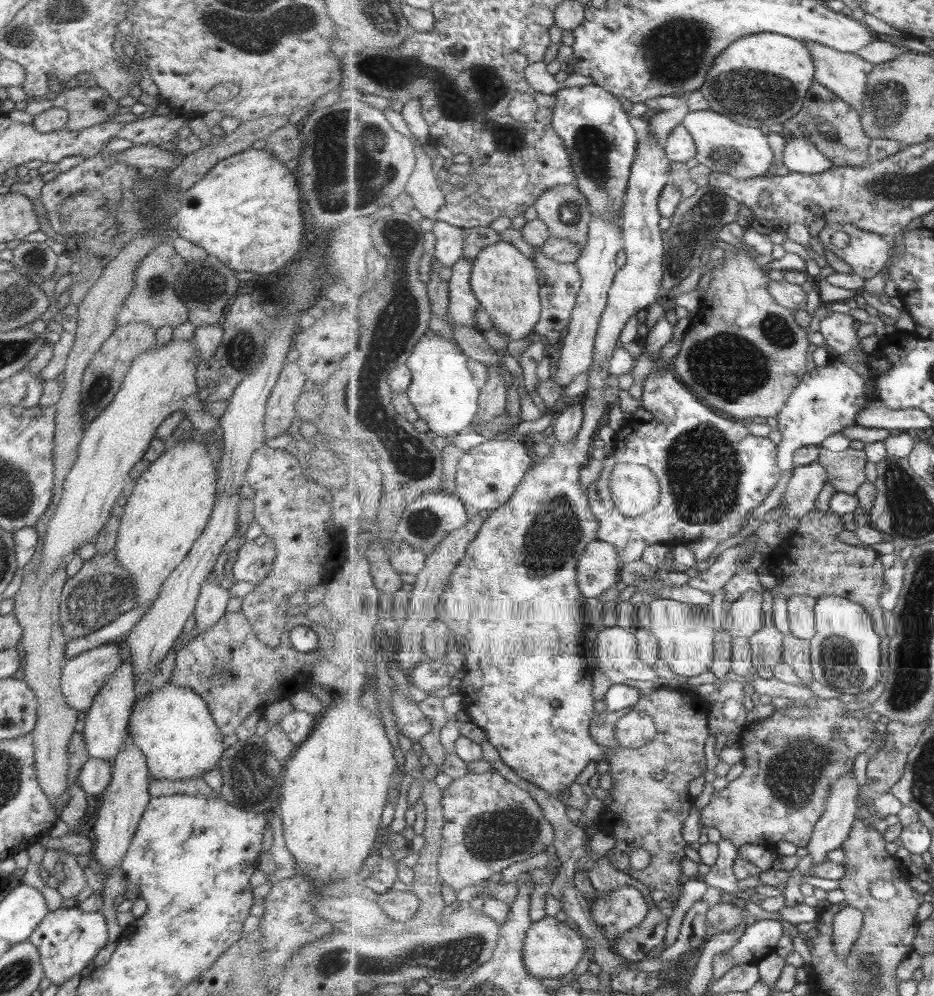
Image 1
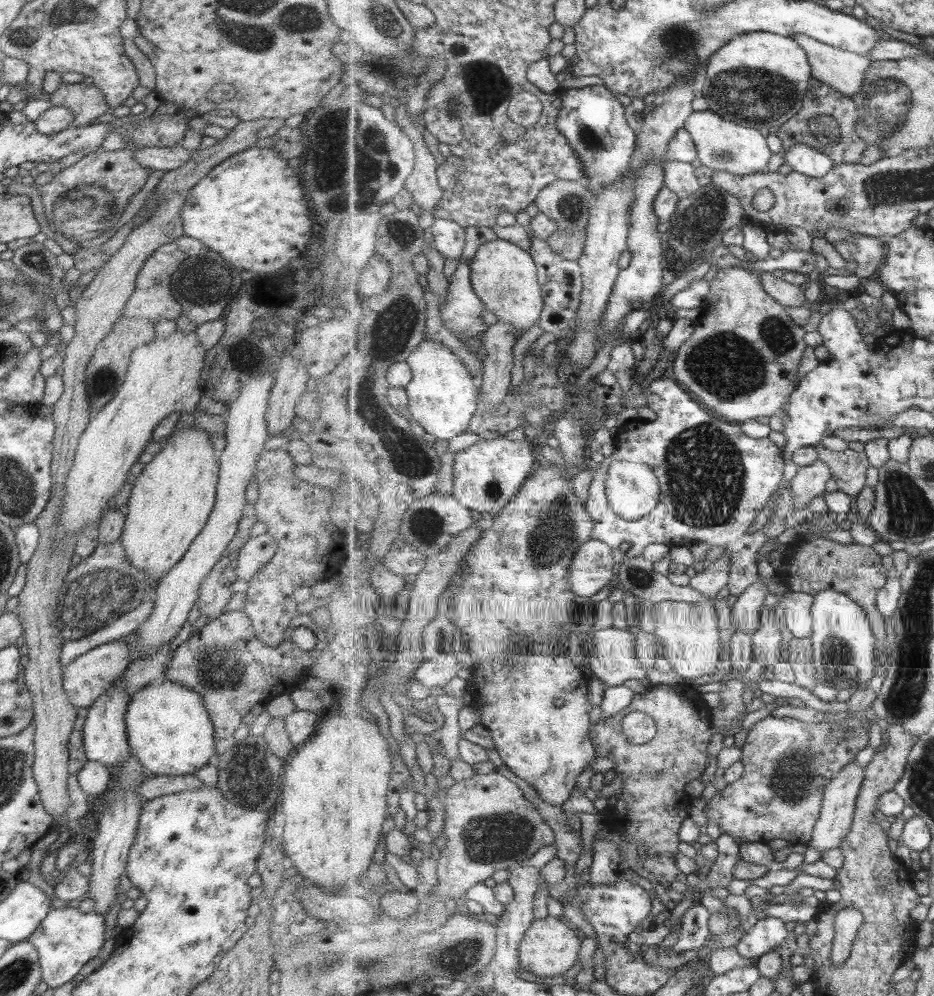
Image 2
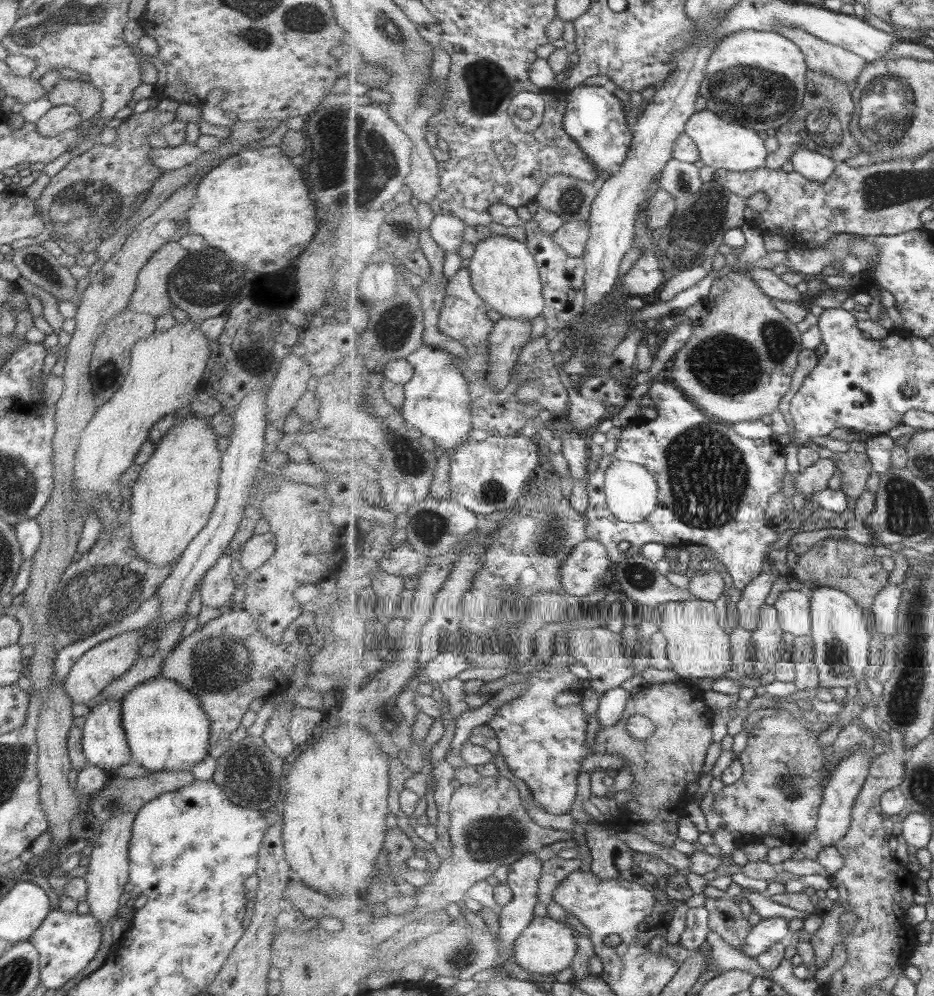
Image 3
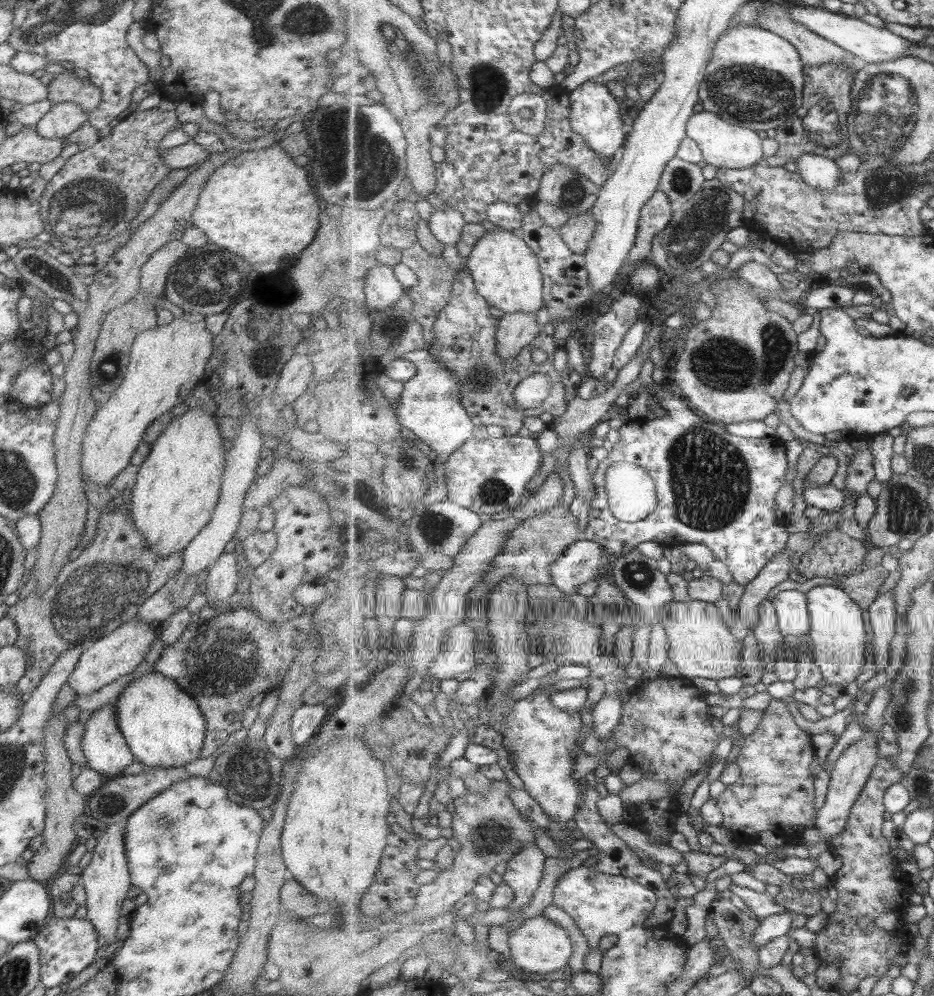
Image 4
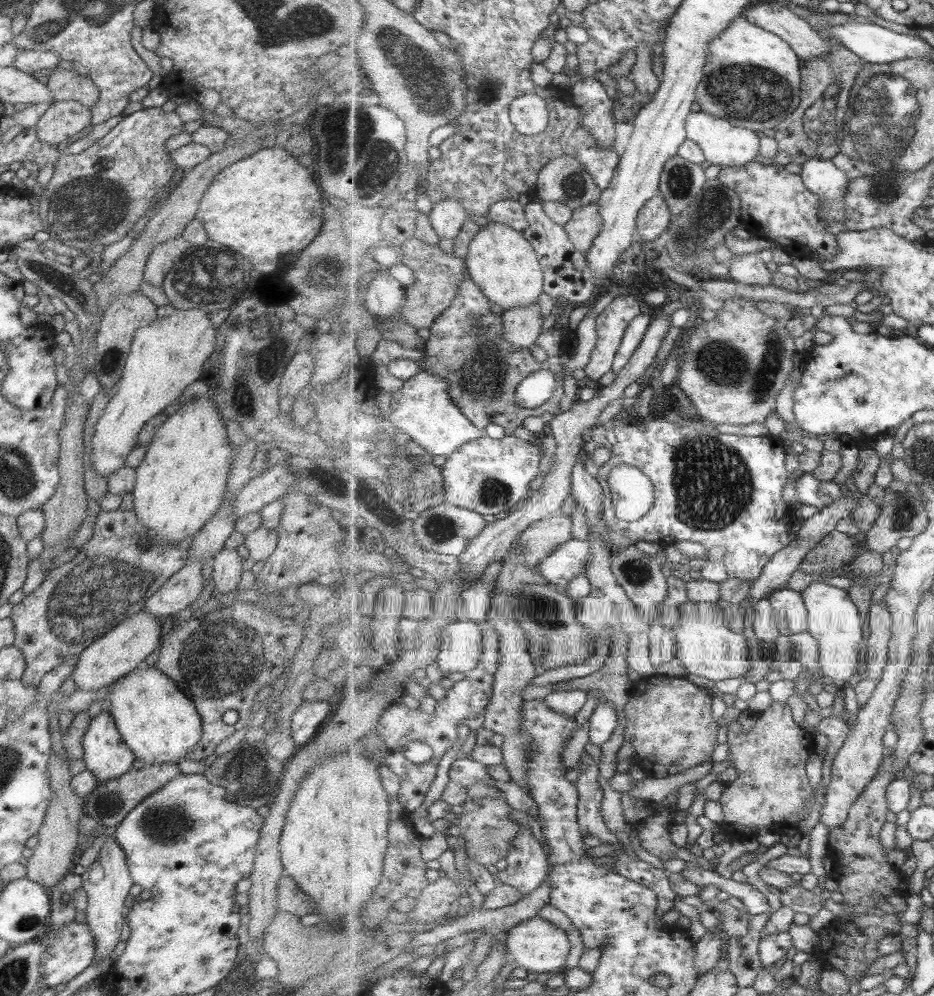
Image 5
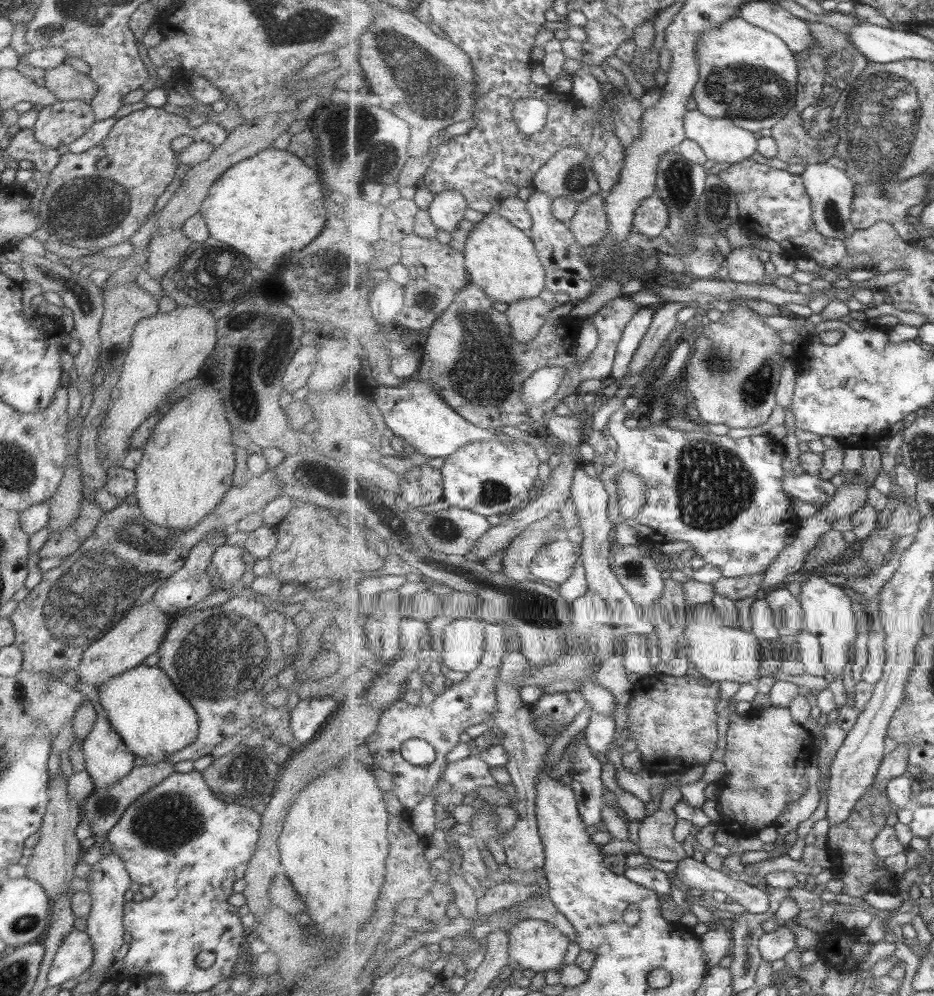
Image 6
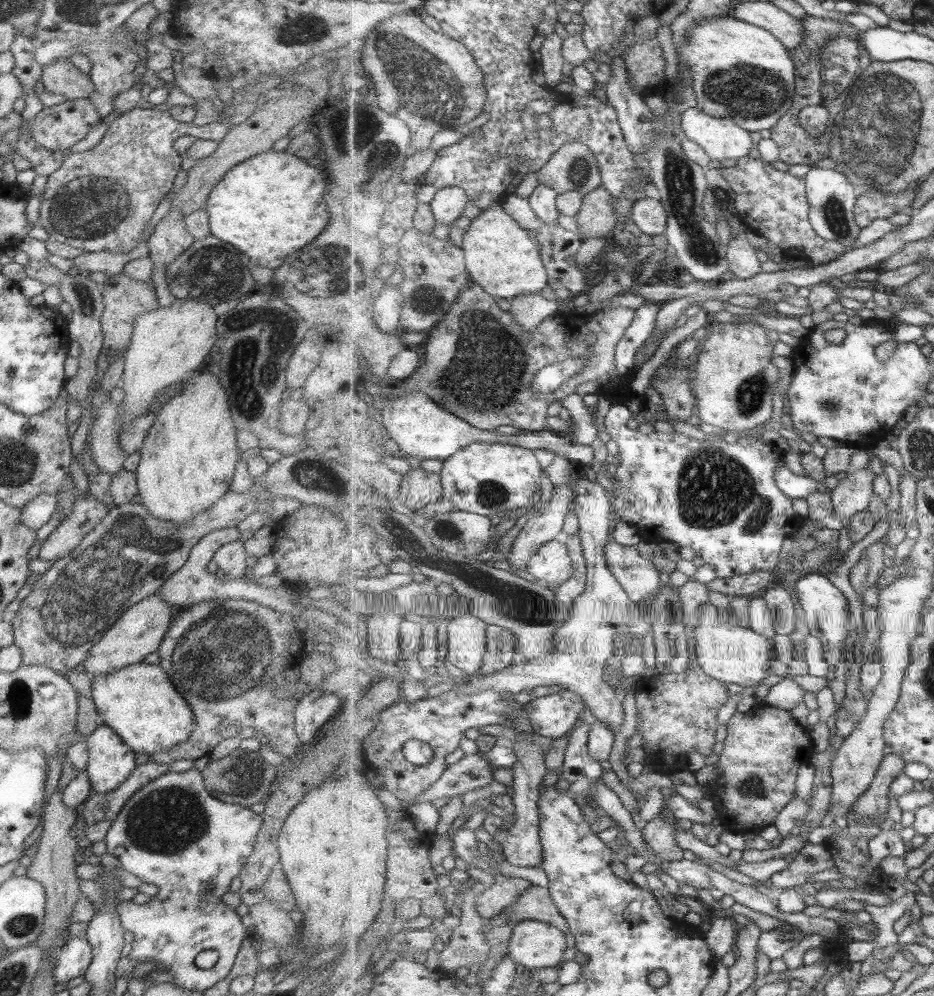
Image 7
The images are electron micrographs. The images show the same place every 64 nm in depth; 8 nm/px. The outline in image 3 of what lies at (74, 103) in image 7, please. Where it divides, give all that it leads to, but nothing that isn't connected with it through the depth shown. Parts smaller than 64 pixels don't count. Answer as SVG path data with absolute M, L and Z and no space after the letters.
M68 104L52 105L52 107L37 122L36 132L43 137L55 137L80 123L79 111Z

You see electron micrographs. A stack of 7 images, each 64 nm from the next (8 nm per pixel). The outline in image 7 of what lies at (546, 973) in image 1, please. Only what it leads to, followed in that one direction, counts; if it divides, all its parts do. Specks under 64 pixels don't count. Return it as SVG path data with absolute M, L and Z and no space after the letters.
M538 920L521 921L510 940L508 954L529 970L559 967L568 949L565 933Z

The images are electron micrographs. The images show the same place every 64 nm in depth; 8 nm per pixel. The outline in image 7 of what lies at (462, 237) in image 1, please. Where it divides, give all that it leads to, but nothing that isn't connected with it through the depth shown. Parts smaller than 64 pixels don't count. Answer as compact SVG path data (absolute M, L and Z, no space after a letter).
M453 186L453 188L443 188L438 191L430 202L430 206L435 214L435 220L439 224L450 227L457 218L463 216L463 210L469 203L470 199L466 191Z

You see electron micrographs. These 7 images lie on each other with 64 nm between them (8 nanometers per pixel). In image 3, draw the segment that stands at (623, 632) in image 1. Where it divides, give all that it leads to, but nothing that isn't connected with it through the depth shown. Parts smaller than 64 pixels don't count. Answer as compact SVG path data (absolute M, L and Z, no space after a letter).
M599 626L598 628L573 628L567 631L565 637L569 639L570 657L575 663L582 664L590 673L590 687L595 689L595 693L605 695L609 690L618 688L625 682L635 676L631 659L625 657L623 649L623 634L619 632L614 634L611 630Z

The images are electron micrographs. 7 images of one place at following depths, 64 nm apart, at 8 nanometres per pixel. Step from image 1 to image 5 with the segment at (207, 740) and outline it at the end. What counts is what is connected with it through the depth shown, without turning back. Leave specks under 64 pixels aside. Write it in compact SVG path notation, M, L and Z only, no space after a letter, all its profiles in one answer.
M140 666L107 687L104 705L122 741L135 759L146 765L179 764L201 736L201 719L191 700L165 674Z

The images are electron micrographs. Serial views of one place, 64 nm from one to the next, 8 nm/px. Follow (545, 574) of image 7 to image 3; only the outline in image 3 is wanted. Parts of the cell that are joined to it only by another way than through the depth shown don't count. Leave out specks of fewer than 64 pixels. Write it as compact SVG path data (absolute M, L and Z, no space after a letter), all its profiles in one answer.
M587 539L578 544L561 565L561 584L564 592L585 596L595 586L604 587L613 582L614 564L607 547L596 540Z

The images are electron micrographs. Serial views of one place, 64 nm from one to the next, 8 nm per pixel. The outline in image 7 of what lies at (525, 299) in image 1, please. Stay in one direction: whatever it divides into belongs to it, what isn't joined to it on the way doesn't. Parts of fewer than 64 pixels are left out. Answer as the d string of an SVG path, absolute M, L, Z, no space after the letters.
M503 203L490 204L487 212L482 211L474 218L473 224L464 234L462 244L473 283L491 296L505 298L510 302L513 297L521 294L539 294L548 286L548 270L540 247L529 233L505 212Z

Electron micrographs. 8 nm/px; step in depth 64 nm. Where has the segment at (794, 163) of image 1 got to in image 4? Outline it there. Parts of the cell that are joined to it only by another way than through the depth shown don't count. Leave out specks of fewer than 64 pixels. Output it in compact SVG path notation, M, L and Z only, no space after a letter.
M819 149L803 155L797 161L796 166L803 181L817 191L831 191L831 189L839 187L841 168L837 166L835 161L821 156Z

